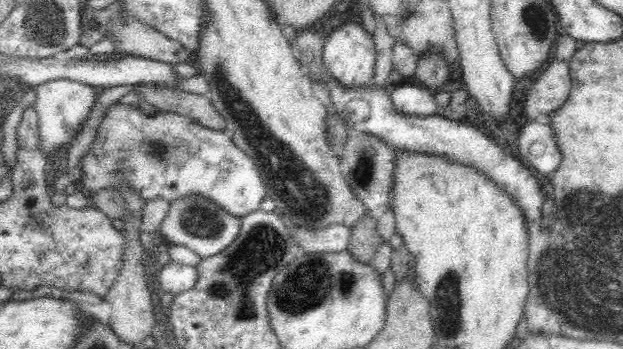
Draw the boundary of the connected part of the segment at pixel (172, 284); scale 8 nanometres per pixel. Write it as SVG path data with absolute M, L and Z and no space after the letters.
M172 259L157 270L158 289L173 295L190 290L196 284L196 267L180 264Z

